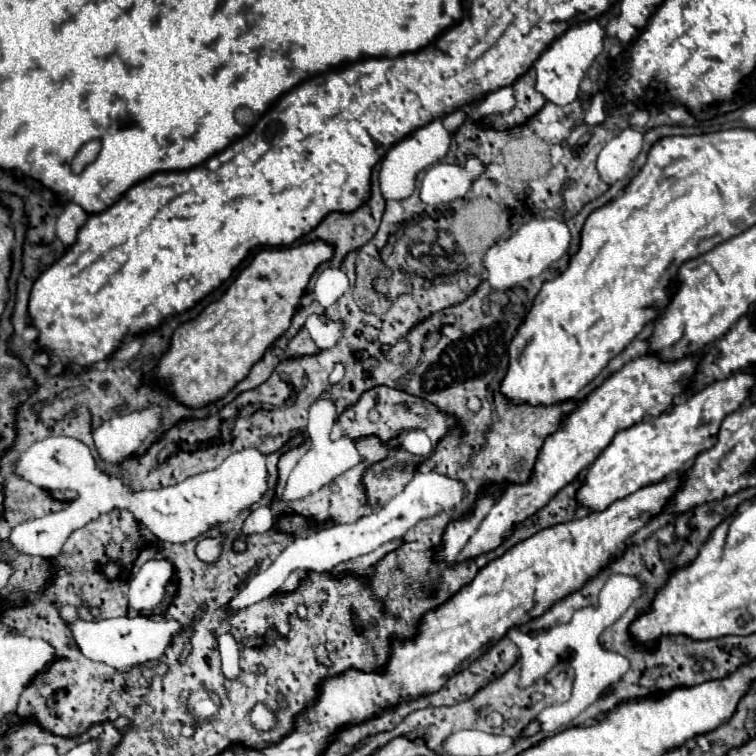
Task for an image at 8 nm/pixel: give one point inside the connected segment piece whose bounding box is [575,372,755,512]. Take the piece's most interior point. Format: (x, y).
(655, 449)

